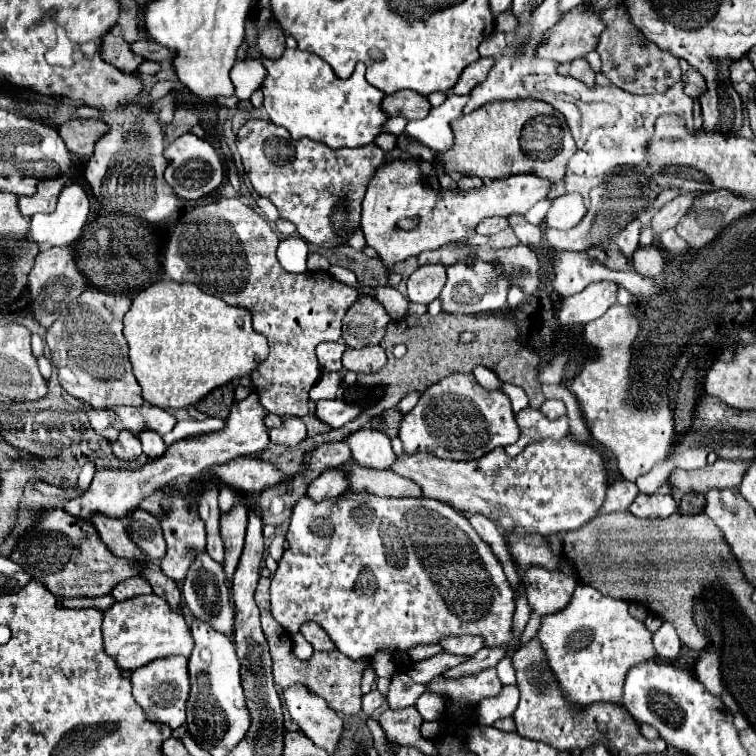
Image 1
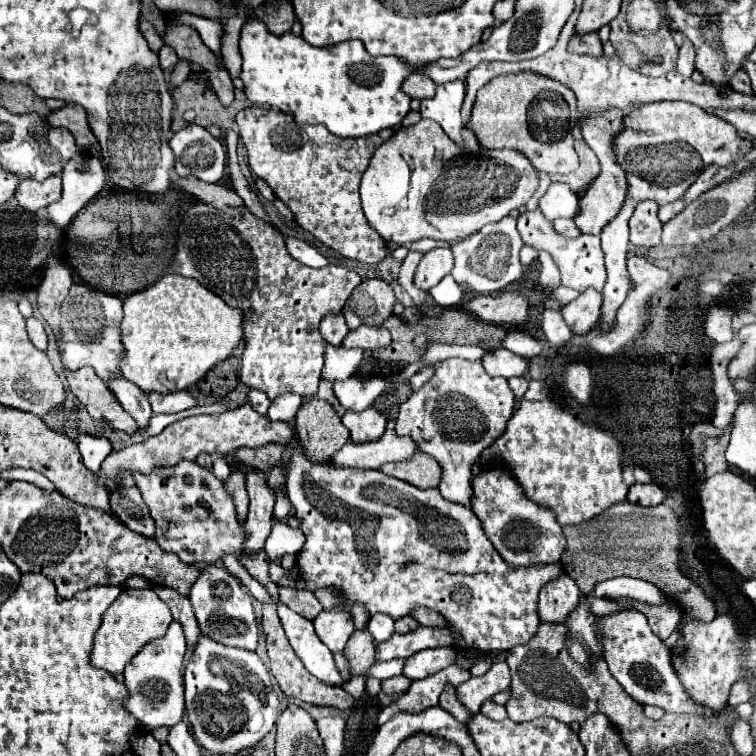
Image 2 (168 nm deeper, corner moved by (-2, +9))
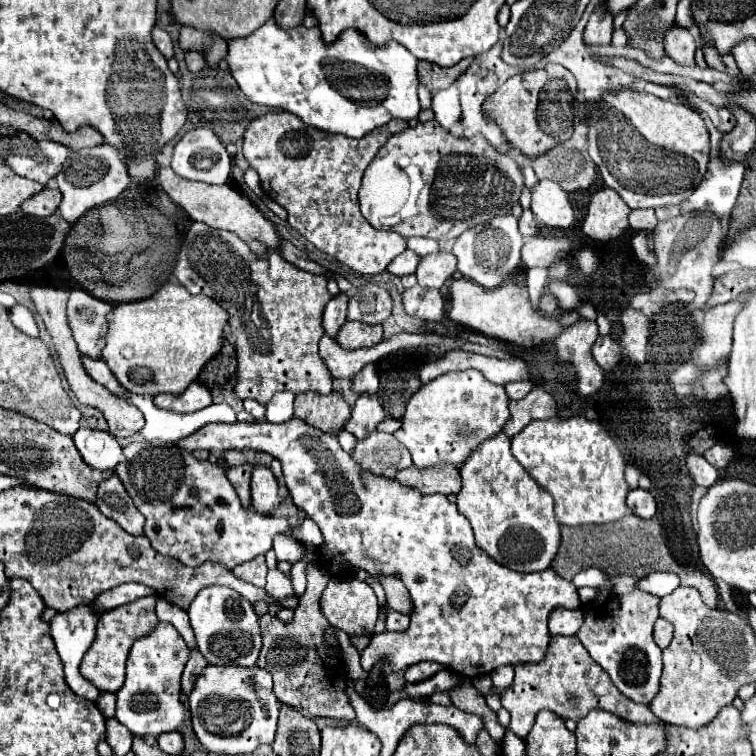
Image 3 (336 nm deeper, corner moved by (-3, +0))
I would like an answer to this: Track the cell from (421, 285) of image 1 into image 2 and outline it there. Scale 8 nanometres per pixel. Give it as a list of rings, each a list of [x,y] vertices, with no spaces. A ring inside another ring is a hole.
[[[433,249],[421,257],[421,263],[415,271],[415,285],[423,291],[429,291],[453,269],[451,249]]]

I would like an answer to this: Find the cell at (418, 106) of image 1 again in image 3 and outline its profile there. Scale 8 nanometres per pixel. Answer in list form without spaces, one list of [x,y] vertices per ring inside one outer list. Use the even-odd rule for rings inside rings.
[[[466,58],[464,62],[458,62],[456,66],[444,70],[438,66],[432,66],[428,62],[420,62],[420,84],[424,84],[432,94],[444,88],[450,88],[454,84],[454,80],[466,70],[466,66],[470,64],[470,58]]]

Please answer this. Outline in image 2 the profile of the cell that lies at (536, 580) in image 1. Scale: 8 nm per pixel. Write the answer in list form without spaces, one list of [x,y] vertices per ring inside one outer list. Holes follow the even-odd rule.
[[[567,573],[547,583],[539,593],[539,617],[547,623],[565,623],[579,603],[579,587]]]

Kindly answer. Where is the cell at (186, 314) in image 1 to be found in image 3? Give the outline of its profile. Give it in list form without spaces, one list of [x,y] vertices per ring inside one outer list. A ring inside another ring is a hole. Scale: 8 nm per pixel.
[[[166,282],[146,300],[118,304],[108,314],[108,322],[102,358],[120,378],[120,384],[134,394],[176,396],[196,382],[202,368],[220,354],[228,312],[208,296],[192,296],[182,284]]]

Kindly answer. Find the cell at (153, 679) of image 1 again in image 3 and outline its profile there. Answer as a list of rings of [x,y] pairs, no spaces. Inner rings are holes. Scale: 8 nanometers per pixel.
[[[160,622],[156,630],[134,642],[126,662],[126,682],[118,690],[116,718],[134,736],[160,736],[178,730],[184,722],[184,706],[180,702],[180,676],[188,660],[188,646],[172,624]]]

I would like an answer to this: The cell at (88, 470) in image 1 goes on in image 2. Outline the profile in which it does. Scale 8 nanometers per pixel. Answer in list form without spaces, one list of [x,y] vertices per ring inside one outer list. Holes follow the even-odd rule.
[[[81,433],[77,435],[77,445],[79,445],[79,453],[83,457],[83,463],[89,471],[99,473],[101,463],[107,459],[107,455],[113,451],[111,441],[105,437],[95,437],[89,433]]]

